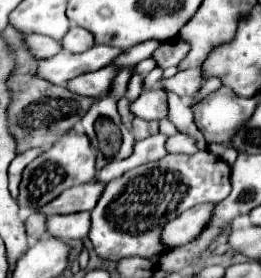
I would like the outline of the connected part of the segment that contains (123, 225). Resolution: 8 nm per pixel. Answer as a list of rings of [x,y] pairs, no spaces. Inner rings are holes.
[[[197,152],[197,154],[167,154],[157,162],[143,164],[139,168],[133,168],[125,172],[123,176],[111,180],[105,184],[105,190],[97,202],[97,206],[91,212],[91,226],[89,228],[89,240],[95,248],[95,252],[105,260],[121,260],[129,256],[141,256],[141,258],[153,258],[165,254],[169,248],[161,244],[161,232],[165,222],[177,218],[187,208],[193,208],[201,202],[221,202],[229,196],[229,166],[211,152]]]

